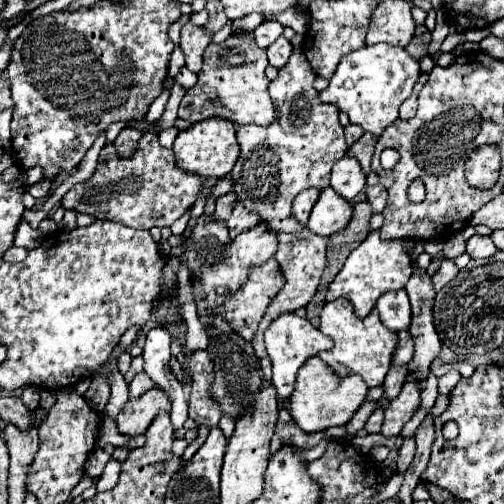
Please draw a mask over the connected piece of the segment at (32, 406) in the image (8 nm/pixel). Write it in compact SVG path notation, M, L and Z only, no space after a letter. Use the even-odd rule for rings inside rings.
M27 388L27 392L23 392L21 394L21 400L23 400L23 404L31 410L31 412L35 412L37 410L37 406L39 406L39 392L37 392L37 388Z

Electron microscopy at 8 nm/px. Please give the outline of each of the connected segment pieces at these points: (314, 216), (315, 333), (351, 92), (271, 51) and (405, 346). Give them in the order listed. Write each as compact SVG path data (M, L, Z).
M325 188L321 190L311 210L307 228L319 236L331 236L347 226L351 214L353 214L351 202L341 198L333 188Z
M285 312L281 316L277 316L269 328L265 330L265 346L273 364L273 386L277 390L277 396L287 400L289 394L293 392L293 384L295 384L295 376L299 366L309 358L315 356L321 350L329 350L333 346L331 338L321 334L305 316L299 316L297 312Z
M387 44L363 46L339 62L329 86L321 92L321 98L323 102L335 102L339 110L349 116L351 124L357 124L365 132L379 136L383 128L399 116L399 106L411 96L419 74L419 62L411 58L405 48Z
M279 36L269 48L267 48L267 58L269 58L269 64L275 66L275 68L281 68L285 66L289 54L291 54L291 42L285 40L283 36Z
M401 330L397 336L399 336L399 344L397 344L397 348L395 348L391 366L401 366L401 364L407 364L407 362L411 360L411 350L413 350L411 334L409 334L407 330Z

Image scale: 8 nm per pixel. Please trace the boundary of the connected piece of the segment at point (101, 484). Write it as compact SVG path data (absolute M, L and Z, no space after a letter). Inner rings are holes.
M111 458L109 464L107 464L107 468L105 468L105 472L103 472L103 476L101 476L101 478L97 480L97 484L95 484L97 492L107 492L107 490L111 490L111 488L117 484L119 470L121 470L121 462ZM109 466L115 466L115 468L109 468Z

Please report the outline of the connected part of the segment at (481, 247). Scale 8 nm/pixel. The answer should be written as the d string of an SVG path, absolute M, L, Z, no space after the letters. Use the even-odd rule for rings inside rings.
M471 236L467 242L467 254L471 258L491 258L497 252L497 246L489 236Z

